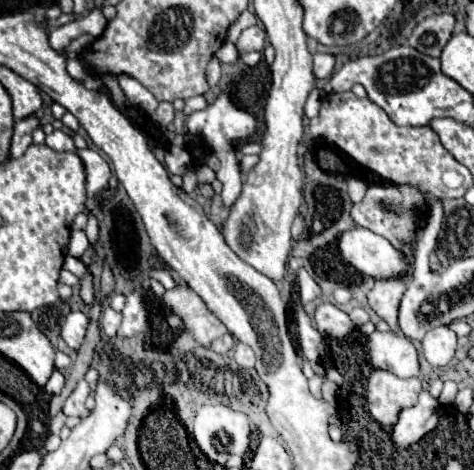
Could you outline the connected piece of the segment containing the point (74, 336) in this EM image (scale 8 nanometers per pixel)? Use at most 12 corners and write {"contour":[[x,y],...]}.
{"contour":[[70,311],[62,323],[62,339],[80,349],[88,327],[82,311]]}

